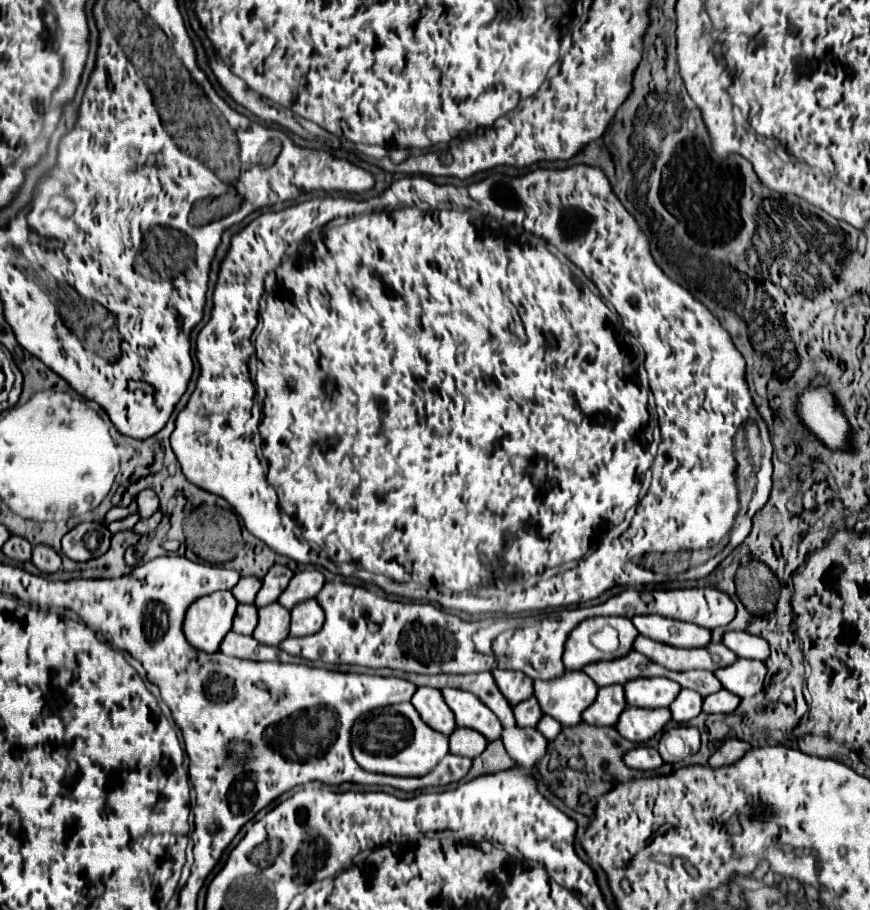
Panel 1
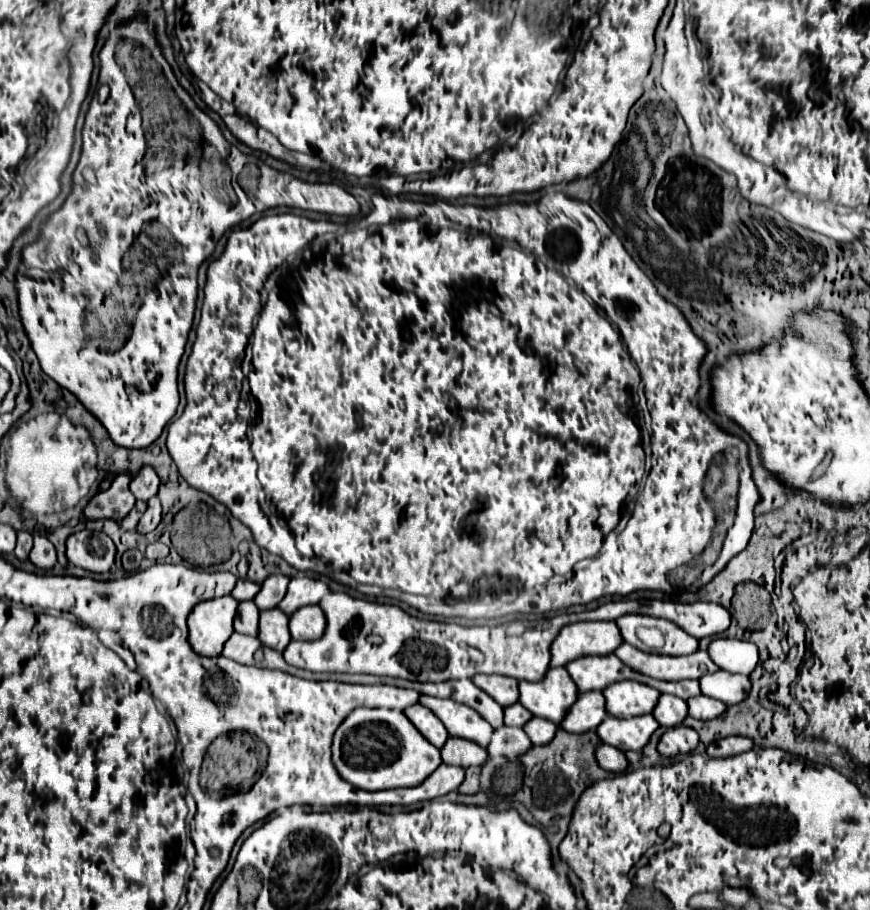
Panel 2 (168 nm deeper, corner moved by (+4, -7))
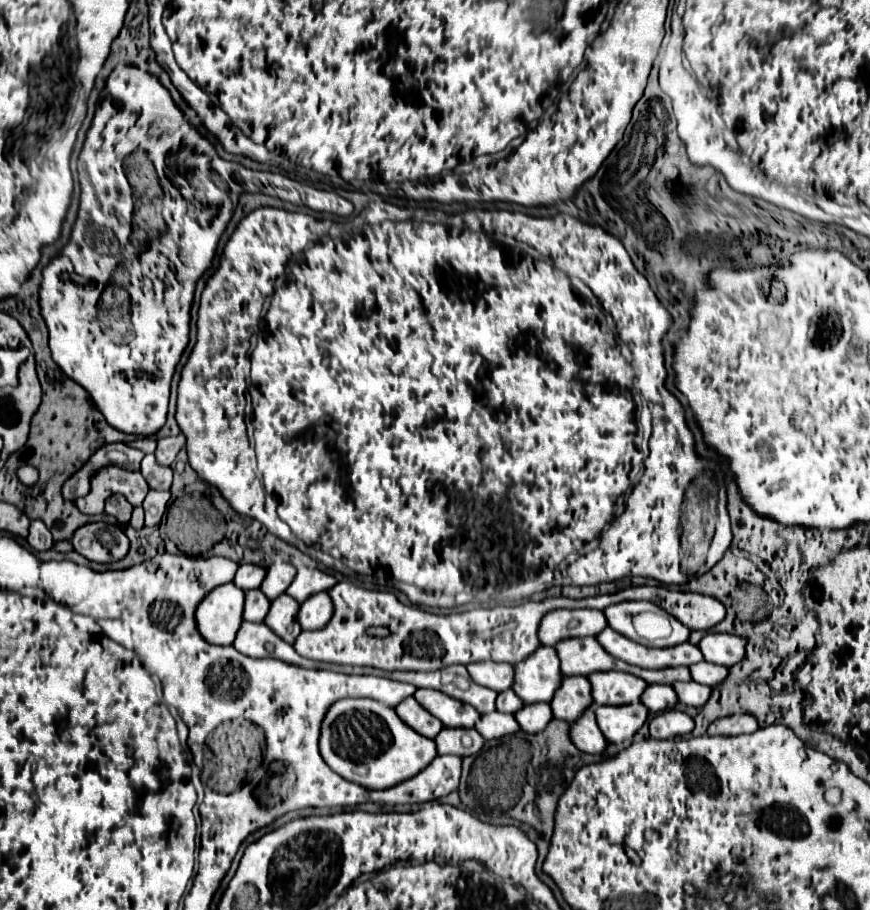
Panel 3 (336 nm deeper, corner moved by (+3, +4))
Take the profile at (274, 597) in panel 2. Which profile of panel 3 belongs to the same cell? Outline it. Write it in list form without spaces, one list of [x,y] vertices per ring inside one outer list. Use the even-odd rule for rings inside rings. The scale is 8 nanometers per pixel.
[[[285,562],[271,564],[267,568],[267,576],[261,584],[261,592],[269,600],[275,600],[279,594],[285,592],[285,588],[293,582],[293,578],[295,578],[295,566],[293,564],[285,564]]]

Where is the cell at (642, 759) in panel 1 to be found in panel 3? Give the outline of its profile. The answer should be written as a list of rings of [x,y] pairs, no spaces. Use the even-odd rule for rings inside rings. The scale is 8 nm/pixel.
[[[591,708],[591,712],[587,712],[587,716],[583,716],[583,720],[577,720],[571,726],[571,740],[575,740],[575,746],[581,752],[587,752],[587,754],[603,754],[605,752],[607,740],[603,736],[603,732],[599,730],[599,726],[595,724],[593,708]]]

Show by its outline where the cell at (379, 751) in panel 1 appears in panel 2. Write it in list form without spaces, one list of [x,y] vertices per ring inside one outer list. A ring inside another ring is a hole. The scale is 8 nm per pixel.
[[[354,709],[336,729],[332,741],[332,763],[342,775],[342,779],[350,781],[352,787],[362,787],[364,791],[382,791],[382,789],[398,789],[398,787],[414,787],[422,783],[440,763],[440,749],[430,745],[412,723],[408,723],[406,715],[392,709]]]

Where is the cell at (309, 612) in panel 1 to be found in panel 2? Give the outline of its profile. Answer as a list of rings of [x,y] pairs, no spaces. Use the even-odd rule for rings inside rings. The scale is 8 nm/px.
[[[306,605],[290,615],[290,633],[292,639],[314,641],[324,635],[324,611],[318,605]]]

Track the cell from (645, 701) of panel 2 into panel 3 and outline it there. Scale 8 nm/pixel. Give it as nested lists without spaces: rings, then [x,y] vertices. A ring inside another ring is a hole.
[[[595,672],[589,676],[591,680],[591,694],[595,696],[595,704],[635,704],[641,702],[643,690],[649,686],[639,676],[627,674],[627,672]]]

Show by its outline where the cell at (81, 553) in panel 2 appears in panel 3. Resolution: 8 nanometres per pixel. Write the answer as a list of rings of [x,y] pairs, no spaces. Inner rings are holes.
[[[91,522],[77,528],[71,544],[75,552],[99,564],[121,560],[129,548],[129,540],[123,530],[107,522]]]

